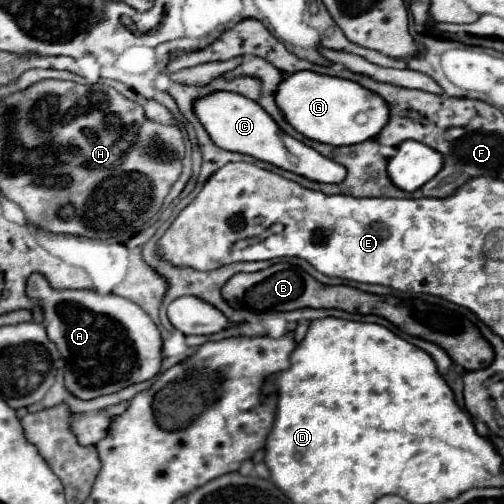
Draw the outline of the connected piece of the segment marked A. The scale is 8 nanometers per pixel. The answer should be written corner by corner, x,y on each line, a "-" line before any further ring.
32,273
26,281
26,295
42,307
44,313
44,327
48,339
56,343
62,359
66,361
64,367
64,387
76,395
78,399
96,399
100,395
116,393
124,387
142,383
152,379
160,369
160,331
154,321
144,313
142,307
136,307
130,299
118,295
102,295
92,289
54,289
48,279
40,273

